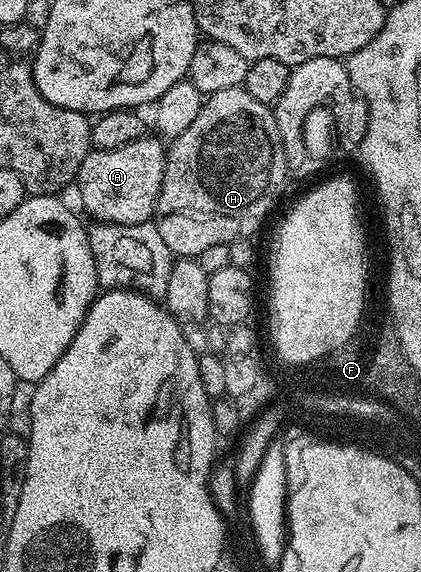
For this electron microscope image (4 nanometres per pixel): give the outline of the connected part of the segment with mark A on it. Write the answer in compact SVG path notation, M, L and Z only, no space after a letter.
M145 135L117 149L92 149L76 172L74 182L75 188L80 188L81 207L96 223L137 225L152 221L166 161L165 142L156 135Z

